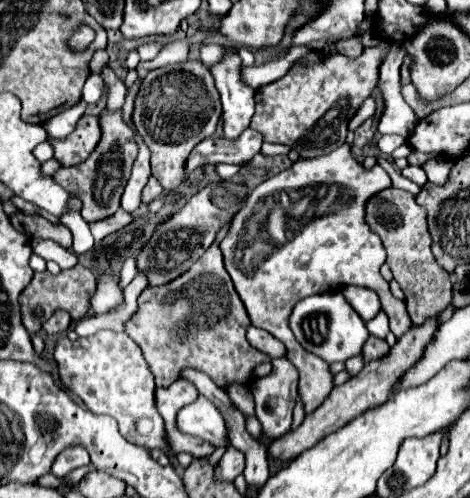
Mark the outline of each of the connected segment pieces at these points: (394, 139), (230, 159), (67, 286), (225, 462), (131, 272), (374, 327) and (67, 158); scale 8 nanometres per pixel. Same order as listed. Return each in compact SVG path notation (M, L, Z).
M382 136L380 140L378 140L378 148L380 148L380 152L382 154L392 154L394 152L394 148L398 148L398 146L402 146L406 140L402 140L400 136Z
M252 128L244 130L240 134L240 138L236 138L236 140L206 138L200 142L200 146L196 146L192 150L186 168L188 168L188 172L192 172L194 158L204 158L204 162L210 162L210 164L236 164L254 176L264 176L268 170L250 166L254 154L260 152L260 146L262 146L262 136Z
M77 264L70 270L62 270L58 276L46 272L36 272L32 282L20 294L20 308L22 308L22 322L30 334L40 332L42 324L56 312L66 310L70 312L72 320L80 320L88 314L88 298L92 298L92 290L96 290L95 275L92 270Z
M226 450L216 466L216 478L234 480L244 470L244 454L238 450Z
M130 257L124 261L120 272L120 287L124 289L138 273L135 257Z
M380 312L374 320L366 322L366 328L370 330L372 336L376 336L376 338L386 338L386 334L390 332L390 328L388 328L388 316L386 316L384 312Z
M84 114L78 120L76 130L72 134L52 142L54 158L60 162L60 166L66 166L66 168L78 166L88 158L88 154L92 154L92 150L96 148L96 142L100 142L100 118Z

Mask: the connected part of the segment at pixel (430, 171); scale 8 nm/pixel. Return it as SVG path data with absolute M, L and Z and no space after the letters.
M432 158L422 168L424 168L424 172L426 172L426 176L432 184L442 184L442 182L448 180L452 162L446 162L444 158Z

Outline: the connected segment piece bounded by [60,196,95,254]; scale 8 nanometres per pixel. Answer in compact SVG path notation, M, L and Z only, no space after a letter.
M70 198L70 204L76 206L76 210L70 210L66 212L64 216L60 216L62 224L66 224L72 232L73 241L71 249L74 250L74 254L84 254L88 252L95 244L94 237L91 234L88 222L84 222L84 218L80 216L80 200L78 198Z

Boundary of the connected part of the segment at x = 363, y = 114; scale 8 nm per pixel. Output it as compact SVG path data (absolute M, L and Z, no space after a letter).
M367 98L355 115L348 122L348 129L355 131L364 121L372 117L376 110L376 102L373 98Z

